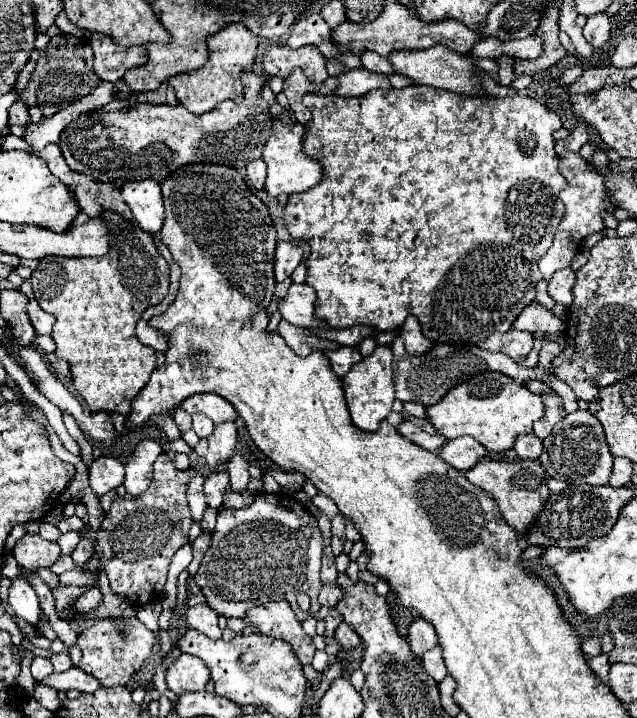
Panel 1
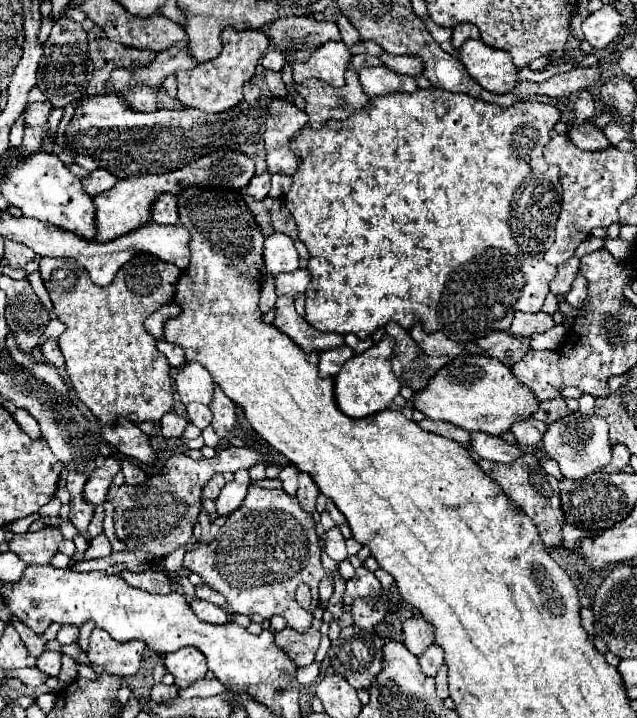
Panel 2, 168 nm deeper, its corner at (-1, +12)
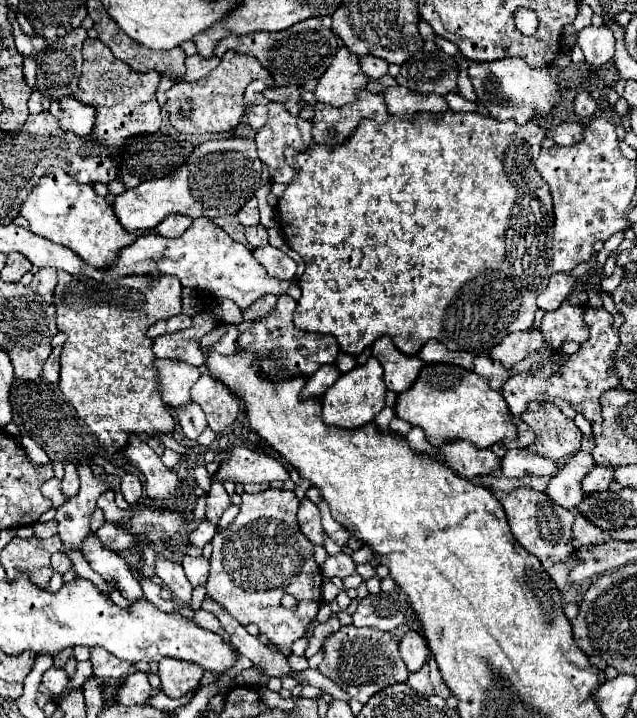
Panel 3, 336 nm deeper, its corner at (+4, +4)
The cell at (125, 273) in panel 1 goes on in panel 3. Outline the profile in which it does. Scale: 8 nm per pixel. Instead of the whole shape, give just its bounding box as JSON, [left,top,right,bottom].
[55,270,181,454]

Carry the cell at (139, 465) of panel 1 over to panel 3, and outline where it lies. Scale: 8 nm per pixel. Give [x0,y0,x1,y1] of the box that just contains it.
[121,474,143,504]

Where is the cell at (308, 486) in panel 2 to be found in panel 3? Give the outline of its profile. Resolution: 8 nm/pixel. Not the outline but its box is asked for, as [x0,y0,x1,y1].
[297,498,325,546]

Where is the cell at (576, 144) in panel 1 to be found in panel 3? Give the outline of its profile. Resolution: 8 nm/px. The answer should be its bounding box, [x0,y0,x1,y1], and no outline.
[575,92,597,120]

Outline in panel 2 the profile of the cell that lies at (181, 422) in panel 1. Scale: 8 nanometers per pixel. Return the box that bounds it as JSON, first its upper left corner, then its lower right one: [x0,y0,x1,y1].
[160,410,188,438]

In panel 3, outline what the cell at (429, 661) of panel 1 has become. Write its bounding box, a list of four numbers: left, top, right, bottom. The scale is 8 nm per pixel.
[407,664,433,696]

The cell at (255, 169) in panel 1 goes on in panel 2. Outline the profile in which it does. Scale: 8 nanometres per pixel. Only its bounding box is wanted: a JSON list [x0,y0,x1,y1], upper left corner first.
[246,172,270,200]

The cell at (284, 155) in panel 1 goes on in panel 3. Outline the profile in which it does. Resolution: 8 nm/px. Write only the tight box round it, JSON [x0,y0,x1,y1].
[255,102,311,184]

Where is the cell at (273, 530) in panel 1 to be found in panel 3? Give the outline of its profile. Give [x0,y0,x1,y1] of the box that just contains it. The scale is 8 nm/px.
[207,488,323,656]

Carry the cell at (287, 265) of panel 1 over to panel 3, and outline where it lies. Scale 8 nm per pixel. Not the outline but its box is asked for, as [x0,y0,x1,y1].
[253,244,297,280]

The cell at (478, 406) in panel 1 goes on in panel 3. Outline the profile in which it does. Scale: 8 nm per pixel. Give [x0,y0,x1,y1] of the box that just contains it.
[395,364,517,450]

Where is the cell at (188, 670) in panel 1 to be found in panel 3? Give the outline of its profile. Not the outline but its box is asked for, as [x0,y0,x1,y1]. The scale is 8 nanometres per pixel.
[159,660,205,698]

